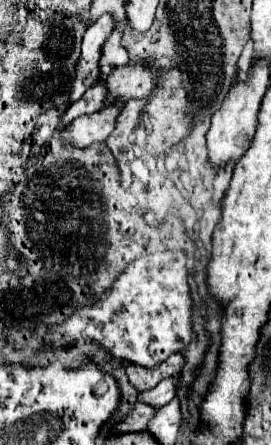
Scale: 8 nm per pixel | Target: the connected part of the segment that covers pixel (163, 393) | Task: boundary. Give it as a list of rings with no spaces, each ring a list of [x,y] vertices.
[[[165,378],[161,380],[153,390],[147,390],[147,392],[139,392],[139,402],[143,404],[149,404],[153,408],[159,408],[159,406],[165,406],[169,400],[175,398],[175,384],[177,384],[177,378]]]

